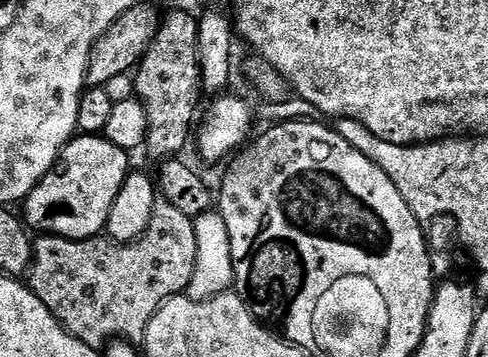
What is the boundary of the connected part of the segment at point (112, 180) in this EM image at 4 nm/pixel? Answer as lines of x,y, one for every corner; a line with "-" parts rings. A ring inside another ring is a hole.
77,135
73,140
61,150
61,160
59,162
59,171
48,173
46,177
31,191
31,195
27,195
23,202
23,220
30,230
36,231
41,235
52,235
54,237
66,237
72,241
82,241
88,237
99,237
106,232
105,224
107,219
111,215
111,207
115,207
115,195
119,195
119,191
123,187
126,177
131,172
131,166
129,166
130,154
123,147
115,147
115,143
111,143
103,135

